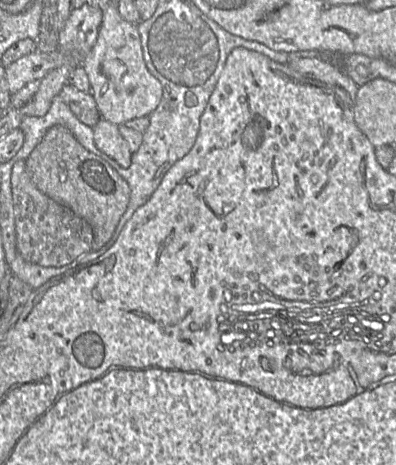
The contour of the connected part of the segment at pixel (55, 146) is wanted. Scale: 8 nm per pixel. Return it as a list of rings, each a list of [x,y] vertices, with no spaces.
[[[55,125],[45,133],[25,163],[31,181],[43,194],[90,224],[94,236],[92,251],[101,249],[113,236],[127,209],[128,183],[109,163],[85,149],[62,125]]]

